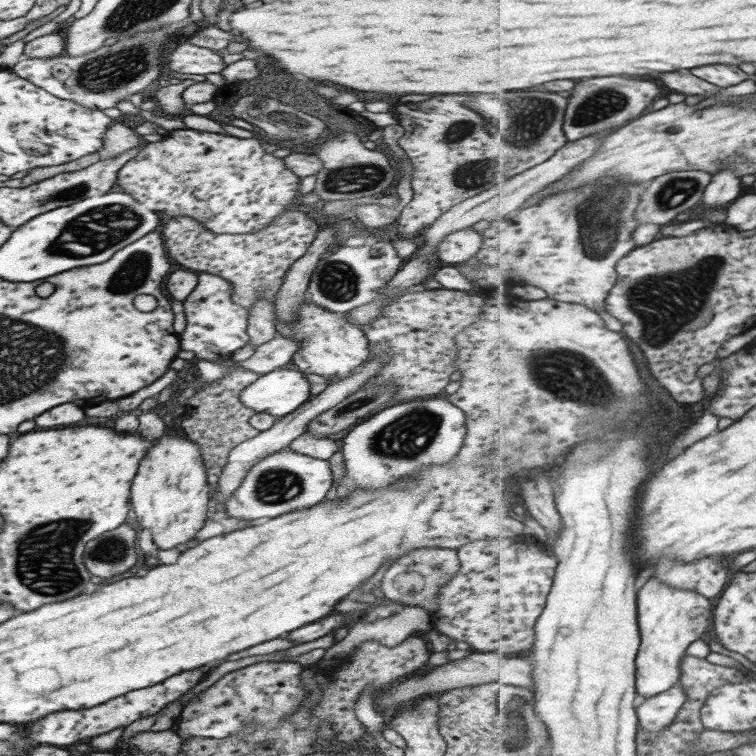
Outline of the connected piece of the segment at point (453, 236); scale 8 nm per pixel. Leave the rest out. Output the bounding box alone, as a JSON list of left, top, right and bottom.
[436,227,482,266]

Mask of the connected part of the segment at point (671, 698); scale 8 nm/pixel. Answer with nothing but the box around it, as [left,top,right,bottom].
[637,684,687,733]

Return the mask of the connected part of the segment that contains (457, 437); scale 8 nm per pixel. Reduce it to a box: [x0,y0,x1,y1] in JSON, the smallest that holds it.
[338,397,465,490]

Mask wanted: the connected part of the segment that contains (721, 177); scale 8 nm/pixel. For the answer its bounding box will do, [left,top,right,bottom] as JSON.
[703,168,741,208]

